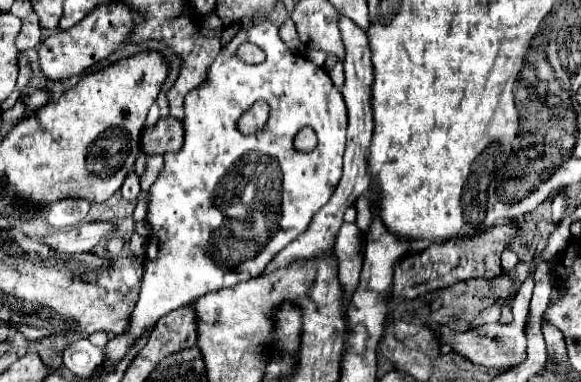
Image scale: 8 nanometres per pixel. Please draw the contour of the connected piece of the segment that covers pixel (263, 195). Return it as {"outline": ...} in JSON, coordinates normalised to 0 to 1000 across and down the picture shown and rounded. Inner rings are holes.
{"outline":[[[463,52],[418,73],[391,120],[384,120],[377,147],[356,178],[353,215],[318,251],[315,325],[318,377],[312,398],[284,403],[284,440],[260,487],[253,545],[260,618],[253,634],[243,770],[225,822],[225,869],[219,869],[219,885],[191,885],[181,906],[188,953],[198,948],[198,937],[212,937],[212,916],[219,916],[219,906],[225,906],[225,895],[239,885],[253,853],[267,848],[274,827],[284,827],[356,764],[384,749],[404,749],[453,717],[460,691],[497,634],[528,602],[539,560],[566,529],[587,466],[597,340],[597,283],[590,251],[573,225],[559,178],[542,173],[525,157],[525,147],[508,141],[491,120],[480,99],[480,73]],[[425,105],[456,131],[456,162],[432,173],[404,152],[408,120]],[[442,257],[453,257],[463,272],[463,314],[453,340],[422,356],[408,340],[408,314]],[[522,330],[535,330],[549,361],[546,387],[532,403],[508,398],[504,387],[504,356]],[[422,508],[435,513],[432,534],[415,529],[415,513]]]}

